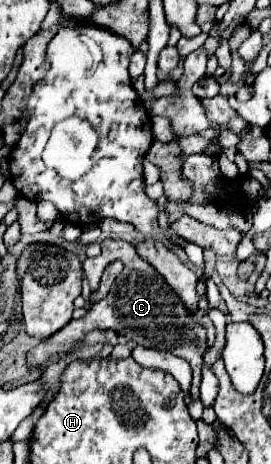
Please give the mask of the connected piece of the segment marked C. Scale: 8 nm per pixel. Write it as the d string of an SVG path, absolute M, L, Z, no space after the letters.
M102 240L102 254L96 258L86 258L84 272L90 280L90 288L98 288L98 280L102 276L102 270L116 258L124 262L122 274L114 280L108 296L88 310L84 318L70 320L60 332L56 332L52 338L42 340L26 354L26 366L28 368L44 368L46 362L54 356L62 356L72 352L80 342L84 342L86 334L94 328L110 328L118 332L120 336L132 338L140 346L156 348L156 350L170 350L176 356L182 356L190 362L194 370L194 396L200 398L198 386L200 386L200 366L202 366L202 354L206 350L206 330L192 318L192 314L184 308L180 298L174 294L174 290L166 284L166 280L144 260L138 256L136 248L128 244L126 240Z

